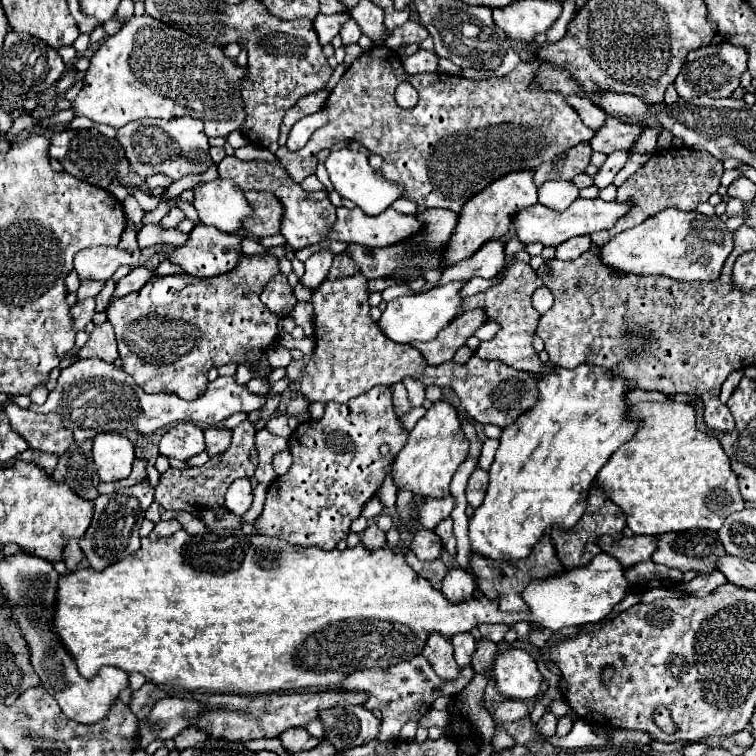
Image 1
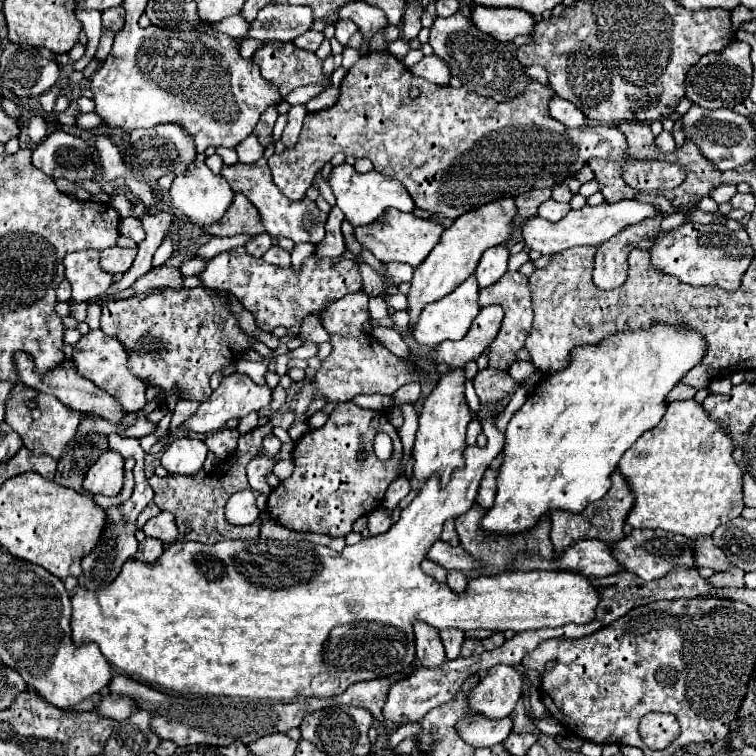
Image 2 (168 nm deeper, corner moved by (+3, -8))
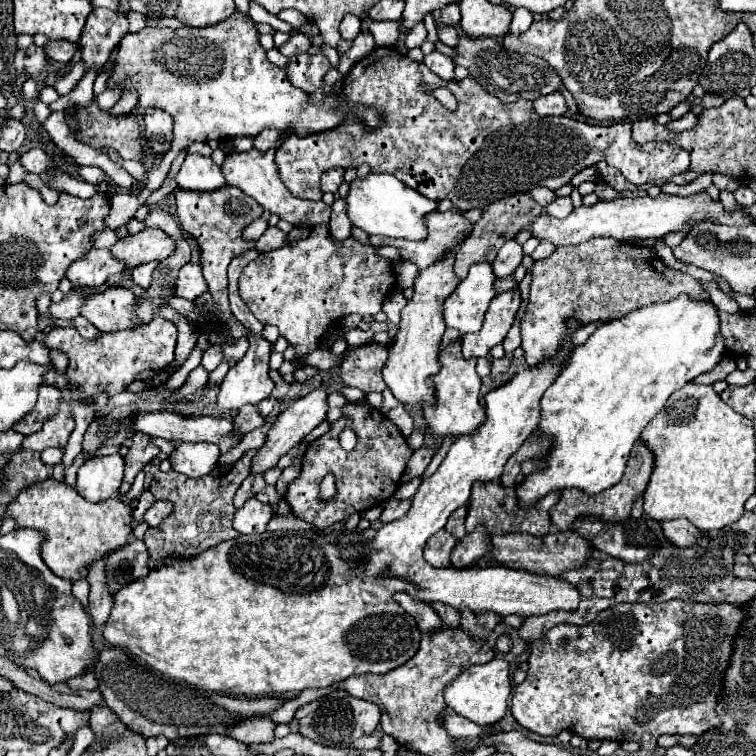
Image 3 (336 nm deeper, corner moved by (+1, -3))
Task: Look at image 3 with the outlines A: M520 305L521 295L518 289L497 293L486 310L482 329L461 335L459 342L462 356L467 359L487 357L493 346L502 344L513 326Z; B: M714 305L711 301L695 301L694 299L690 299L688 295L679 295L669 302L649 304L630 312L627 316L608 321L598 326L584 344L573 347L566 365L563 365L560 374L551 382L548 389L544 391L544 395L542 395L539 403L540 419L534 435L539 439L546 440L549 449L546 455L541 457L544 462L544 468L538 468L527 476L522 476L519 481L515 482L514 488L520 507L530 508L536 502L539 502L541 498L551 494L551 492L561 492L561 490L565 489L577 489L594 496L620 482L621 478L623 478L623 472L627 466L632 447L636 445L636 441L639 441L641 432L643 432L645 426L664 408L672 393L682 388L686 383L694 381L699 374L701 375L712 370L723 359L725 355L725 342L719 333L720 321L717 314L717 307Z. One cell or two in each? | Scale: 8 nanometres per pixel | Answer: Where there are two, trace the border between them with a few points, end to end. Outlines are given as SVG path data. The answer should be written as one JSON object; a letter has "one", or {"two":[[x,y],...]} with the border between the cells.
{"A":"one","B":"one"}

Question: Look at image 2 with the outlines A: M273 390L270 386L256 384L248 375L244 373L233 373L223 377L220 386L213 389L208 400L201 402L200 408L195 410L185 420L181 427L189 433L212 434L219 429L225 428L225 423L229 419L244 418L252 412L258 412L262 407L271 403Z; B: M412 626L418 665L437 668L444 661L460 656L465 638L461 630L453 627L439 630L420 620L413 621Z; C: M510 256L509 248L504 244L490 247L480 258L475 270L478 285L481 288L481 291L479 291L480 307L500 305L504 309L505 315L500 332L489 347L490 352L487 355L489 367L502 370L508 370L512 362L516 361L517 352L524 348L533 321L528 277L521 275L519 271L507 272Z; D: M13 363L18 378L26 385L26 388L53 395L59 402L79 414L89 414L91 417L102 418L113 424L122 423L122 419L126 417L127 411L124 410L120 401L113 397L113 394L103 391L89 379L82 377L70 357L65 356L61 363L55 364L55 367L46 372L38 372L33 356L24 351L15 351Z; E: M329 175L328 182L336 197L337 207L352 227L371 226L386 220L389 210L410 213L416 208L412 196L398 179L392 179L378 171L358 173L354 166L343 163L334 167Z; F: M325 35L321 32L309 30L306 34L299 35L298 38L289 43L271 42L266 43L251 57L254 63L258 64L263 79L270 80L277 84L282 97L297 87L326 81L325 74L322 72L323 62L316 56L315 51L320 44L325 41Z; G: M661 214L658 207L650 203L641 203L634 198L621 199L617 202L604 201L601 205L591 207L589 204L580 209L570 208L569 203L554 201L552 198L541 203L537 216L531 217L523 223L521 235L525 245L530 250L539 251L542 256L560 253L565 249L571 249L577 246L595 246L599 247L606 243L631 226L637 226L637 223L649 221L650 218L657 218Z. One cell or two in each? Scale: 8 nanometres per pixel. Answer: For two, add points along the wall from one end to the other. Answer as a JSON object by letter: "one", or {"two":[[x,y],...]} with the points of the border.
{"A":"one","B":{"two":[[439,630],[438,634],[447,659]]},"C":{"two":[[507,272],[492,284],[481,288]]},"D":"one","E":"one","F":{"two":[[291,42],[302,49],[314,52]]},"G":{"two":[[571,210],[554,222],[539,215],[537,216]]}}

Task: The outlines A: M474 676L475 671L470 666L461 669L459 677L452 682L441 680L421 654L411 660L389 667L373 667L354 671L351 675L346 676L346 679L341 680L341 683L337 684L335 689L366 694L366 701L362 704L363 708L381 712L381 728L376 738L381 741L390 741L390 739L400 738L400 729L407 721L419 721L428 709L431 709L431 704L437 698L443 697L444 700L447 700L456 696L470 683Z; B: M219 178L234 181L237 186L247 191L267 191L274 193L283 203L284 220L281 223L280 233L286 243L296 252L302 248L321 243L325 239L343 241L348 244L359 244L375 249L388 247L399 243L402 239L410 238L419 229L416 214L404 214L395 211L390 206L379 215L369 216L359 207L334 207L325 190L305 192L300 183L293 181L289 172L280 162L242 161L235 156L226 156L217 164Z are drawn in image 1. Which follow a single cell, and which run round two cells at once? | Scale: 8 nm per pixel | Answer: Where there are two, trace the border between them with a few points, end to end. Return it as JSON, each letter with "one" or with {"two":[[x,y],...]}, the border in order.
{"A":"one","B":{"two":[[336,208],[335,220],[328,232],[328,237]]}}

